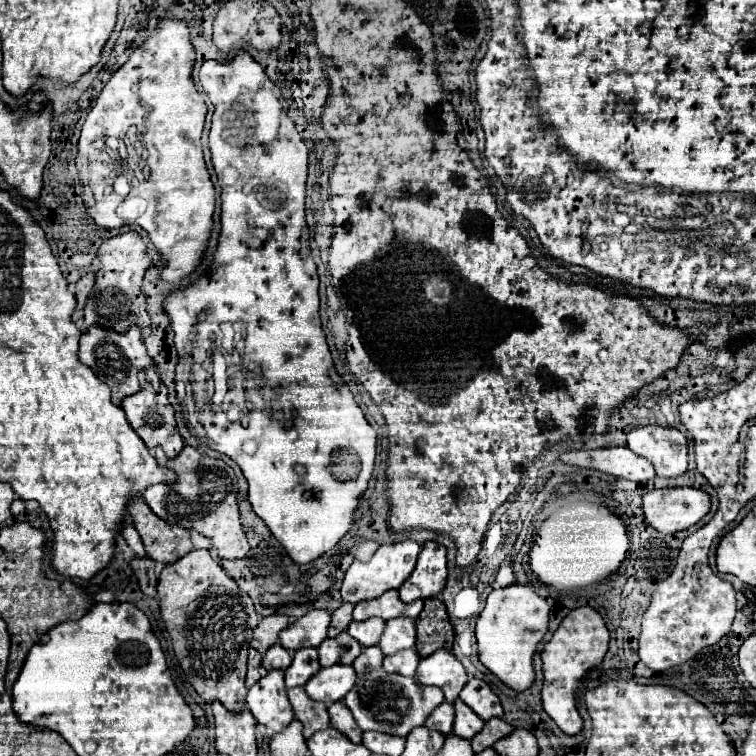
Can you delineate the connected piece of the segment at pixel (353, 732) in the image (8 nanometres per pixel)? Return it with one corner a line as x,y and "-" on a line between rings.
334,702
328,708
328,714
330,714
330,726
332,728
340,730
342,734
346,734
354,744
362,742
362,730
354,722
354,716
350,714
350,710
346,710
344,702

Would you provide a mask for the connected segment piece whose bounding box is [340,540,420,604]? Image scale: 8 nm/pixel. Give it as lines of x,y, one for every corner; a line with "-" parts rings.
404,540
404,542
378,546
378,550
374,552
374,556
368,562
354,560
350,564
350,568
346,570
346,576
344,576
344,582
342,582
342,588
340,588
342,600
350,602
350,604
358,604
362,600
378,598
388,590
400,588
400,584
412,574
418,554
420,554
420,544
414,542
414,540

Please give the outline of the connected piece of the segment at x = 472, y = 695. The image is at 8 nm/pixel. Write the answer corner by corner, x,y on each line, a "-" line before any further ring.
470,678
468,684
460,692
460,700
466,702
484,722
502,716
502,704
498,696
490,690
490,686
478,678

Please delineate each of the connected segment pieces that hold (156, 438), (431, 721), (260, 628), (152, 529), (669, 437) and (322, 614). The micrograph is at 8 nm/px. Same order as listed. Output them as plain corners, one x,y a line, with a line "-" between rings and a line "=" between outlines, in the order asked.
140,372
140,380
142,380
142,390
134,396
124,398
122,402
122,410
126,412
126,418
132,426
132,430
144,440
144,444
152,450
156,446
160,446
164,450
164,454
168,458
176,458
180,454
180,450
184,448
184,440
180,438
178,430
176,430
176,420
174,420
174,408
168,402
168,394
166,388
162,386
160,392
154,392
154,388
146,382
144,374
=
442,702
424,722
426,728
430,730
438,730
444,736
452,734
452,724
454,724
454,706
448,702
=
268,616
262,618
260,624
254,628
254,638
252,638
252,648
256,648
260,654
264,654
270,646
274,646
278,642
278,634
288,626
288,618
286,616
=
134,498
128,506
130,518
134,522
134,528
138,530
144,548
148,556
154,562
160,564
170,564
176,562
178,558
186,556
194,546
190,540
190,530
178,526
178,524
168,524
162,522
142,498
=
642,426
630,430
626,440
632,452
654,464
658,476
674,478
688,468
688,440
676,428
=
310,610
306,616
298,618
292,626
288,626
282,634
280,634
280,644
290,650
296,652
300,648
318,648
322,644
322,640
326,640
326,632
330,626
330,614
326,610

